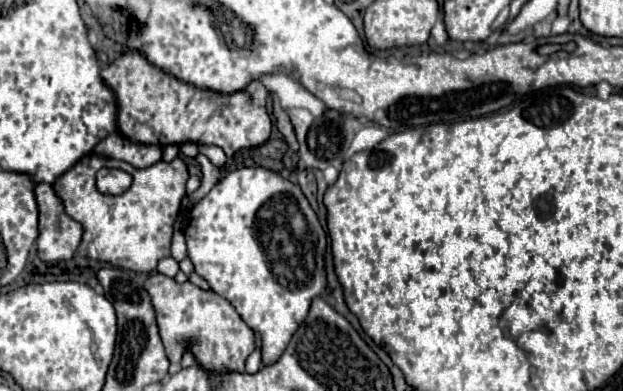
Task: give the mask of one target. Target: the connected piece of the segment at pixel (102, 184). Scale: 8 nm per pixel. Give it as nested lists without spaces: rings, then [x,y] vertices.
[[[102,168],[96,176],[98,182],[98,190],[102,194],[122,194],[130,188],[132,184],[132,176],[122,172],[122,170],[110,170],[110,168]]]

